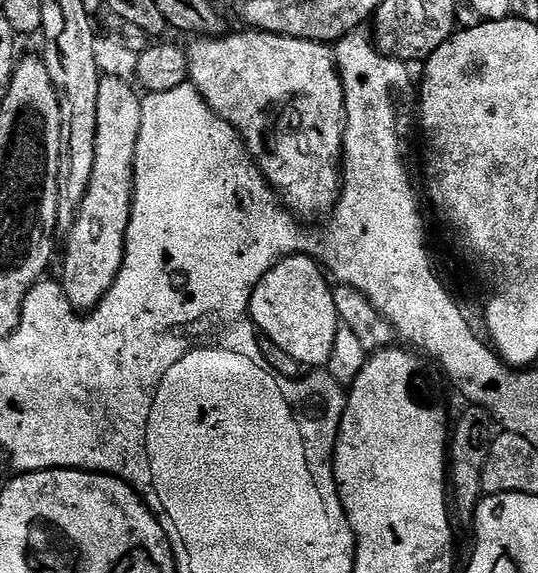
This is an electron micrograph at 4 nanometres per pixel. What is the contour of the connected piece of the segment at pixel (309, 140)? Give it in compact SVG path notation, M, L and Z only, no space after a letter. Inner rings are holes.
M240 30L240 35L224 33L218 37L199 37L194 40L192 47L186 48L187 74L192 87L198 89L201 97L225 121L233 124L239 130L243 144L247 146L248 153L259 166L259 172L267 178L267 182L278 193L282 206L286 207L292 215L303 221L311 221L314 215L327 217L335 210L335 202L339 199L341 190L341 164L343 161L343 82L339 76L339 67L335 64L335 52L326 43L301 41L284 35L270 35L267 31Z

